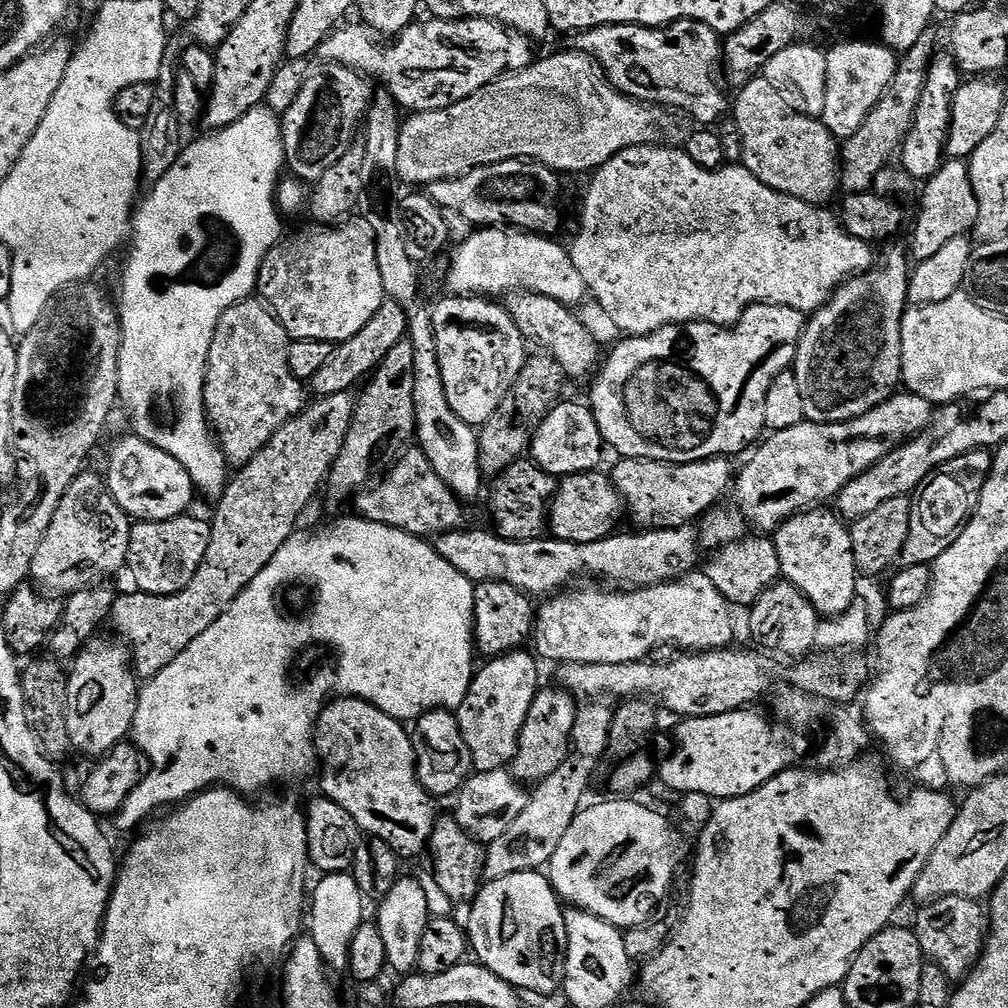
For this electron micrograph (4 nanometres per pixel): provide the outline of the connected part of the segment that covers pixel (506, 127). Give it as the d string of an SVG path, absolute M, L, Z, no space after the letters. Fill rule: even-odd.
M569 50L557 56L548 56L545 60L537 59L520 72L509 71L499 80L470 94L470 98L462 98L462 102L446 110L411 113L400 125L396 174L408 184L427 186L439 180L465 176L481 164L497 164L507 160L530 160L546 165L557 174L592 174L622 150L637 148L640 144L660 146L665 142L676 142L680 135L683 137L683 126L667 115L671 116L663 107L620 95L604 75L600 63L583 52Z

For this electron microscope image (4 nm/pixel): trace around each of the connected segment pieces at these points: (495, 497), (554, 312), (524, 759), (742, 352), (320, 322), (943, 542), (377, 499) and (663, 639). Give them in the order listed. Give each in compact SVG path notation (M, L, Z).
M531 459L516 460L501 476L495 477L492 488L492 524L502 540L539 540L549 531L552 500L556 497L557 477L542 470Z
M525 291L509 295L507 300L506 307L520 333L529 341L537 340L544 347L541 349L560 363L565 377L572 379L573 376L576 380L584 380L597 371L602 352L600 356L595 338L588 333L587 326L572 313L575 311L569 305Z
M559 686L541 687L536 693L530 714L520 732L516 757L512 759L510 765L510 771L517 780L536 786L540 781L550 778L558 766L562 766L568 756L577 711L578 700L571 692L566 692Z
M751 304L741 314L740 320L734 326L724 327L718 324L708 324L704 320L695 320L693 324L671 324L662 330L650 333L648 336L628 336L624 338L624 341L609 356L607 353L606 359L595 377L595 380L597 379L596 385L592 388L592 400L590 399L590 407L596 415L596 421L600 427L600 433L604 436L605 445L612 447L613 444L620 451L619 455L621 457L630 460L657 460L667 464L689 464L699 460L736 458L739 452L746 451L745 453L747 453L765 435L766 394L770 390L774 378L778 374L789 371L790 366L795 365L796 351L804 333L805 323L805 313L794 310L790 306Z
M348 218L335 226L312 222L309 228L275 244L260 267L258 296L280 320L292 340L317 340L333 346L354 338L386 303L378 270L376 224Z
M983 448L967 452L936 469L934 479L929 478L920 485L915 493L912 513L910 514L910 534L906 538L906 546L899 558L899 563L903 567L909 568L919 564L931 565L942 554L946 554L946 550L950 550L950 546L954 546L954 542L970 522L976 509L976 503L980 501L980 491L990 474L993 459L993 453Z
M412 447L391 465L393 468L389 470L388 477L377 488L369 487L355 497L355 511L370 522L385 524L421 538L439 538L447 532L463 529L465 505L460 497L453 494L450 486L438 478L423 450Z
M693 574L684 576L680 580L673 580L670 584L655 584L649 588L637 588L635 590L620 591L608 590L612 592L603 592L600 588L580 588L577 592L573 590L564 590L559 594L553 595L547 602L539 605L538 615L536 618L536 627L534 629L534 645L535 651L538 653L539 659L556 660L557 665L561 664L635 664L643 661L651 654L655 648L660 648L663 644L676 643L680 650L691 650L693 653L711 652L713 650L724 650L729 647L728 644L732 640L732 612L724 595L714 586L714 582L710 582L710 578L706 574Z

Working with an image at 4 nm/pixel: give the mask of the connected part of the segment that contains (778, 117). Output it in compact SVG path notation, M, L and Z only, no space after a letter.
M757 78L746 87L739 89L734 96L734 116L736 128L740 131L740 144L744 147L743 167L750 170L766 186L787 196L798 198L807 204L828 206L828 203L842 188L840 179L840 149L832 131L817 117L808 116L781 89L775 88L769 80Z

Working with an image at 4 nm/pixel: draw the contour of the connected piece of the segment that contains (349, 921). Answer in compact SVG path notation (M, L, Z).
M347 871L321 875L316 889L310 892L310 938L316 946L325 965L336 972L344 972L350 958L350 942L354 942L354 934L358 926L365 923L364 905L366 899L359 889L358 882Z

